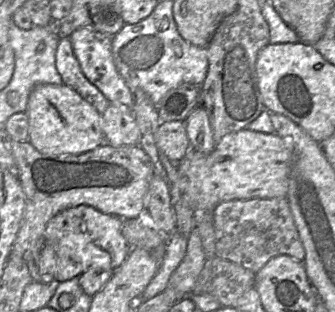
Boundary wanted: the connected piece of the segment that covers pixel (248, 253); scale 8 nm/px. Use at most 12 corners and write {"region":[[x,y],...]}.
{"region":[[286,197],[227,201],[215,256],[255,274],[305,249]]}

